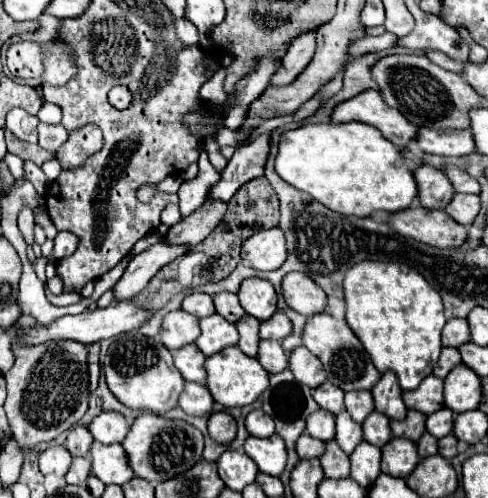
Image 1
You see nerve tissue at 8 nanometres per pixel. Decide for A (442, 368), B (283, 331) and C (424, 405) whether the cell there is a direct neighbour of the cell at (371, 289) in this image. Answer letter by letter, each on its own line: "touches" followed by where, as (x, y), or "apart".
A: touches (436, 360)
B: apart
C: touches (418, 384)

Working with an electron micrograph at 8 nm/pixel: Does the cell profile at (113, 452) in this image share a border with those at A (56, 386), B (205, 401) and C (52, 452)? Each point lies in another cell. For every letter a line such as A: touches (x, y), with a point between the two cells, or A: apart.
A: apart
B: apart
C: apart

